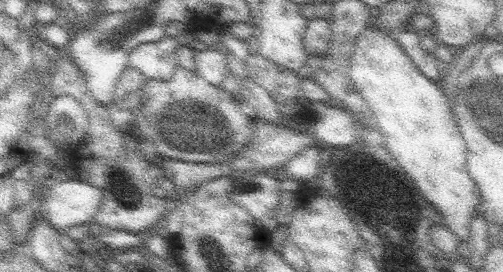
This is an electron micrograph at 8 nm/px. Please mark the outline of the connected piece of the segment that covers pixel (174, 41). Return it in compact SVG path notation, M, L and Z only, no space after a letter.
M187 28L191 32L169 32L159 42L147 42L143 46L137 46L129 54L129 64L137 68L147 80L167 82L171 80L173 72L181 66L177 58L177 48L185 42L197 40L197 28Z

